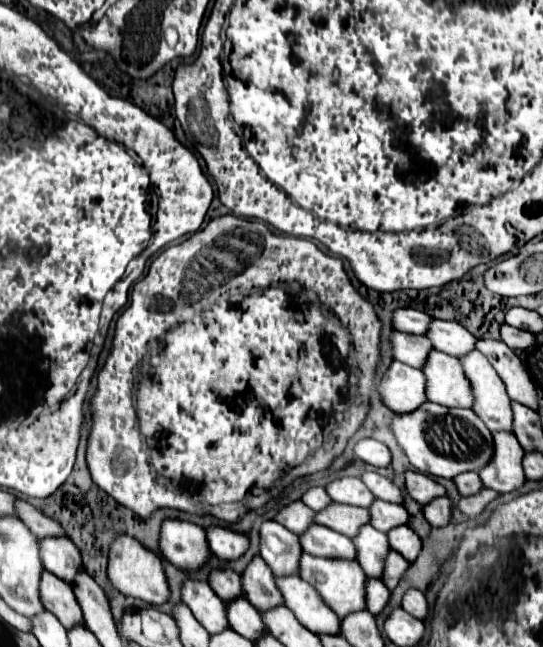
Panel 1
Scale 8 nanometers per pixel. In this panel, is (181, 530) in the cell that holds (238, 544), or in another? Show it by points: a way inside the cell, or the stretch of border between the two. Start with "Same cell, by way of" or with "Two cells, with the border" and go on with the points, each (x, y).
Two cells, with the border (205, 528), (206, 537), (209, 543), (209, 550), (212, 550), (213, 554)

